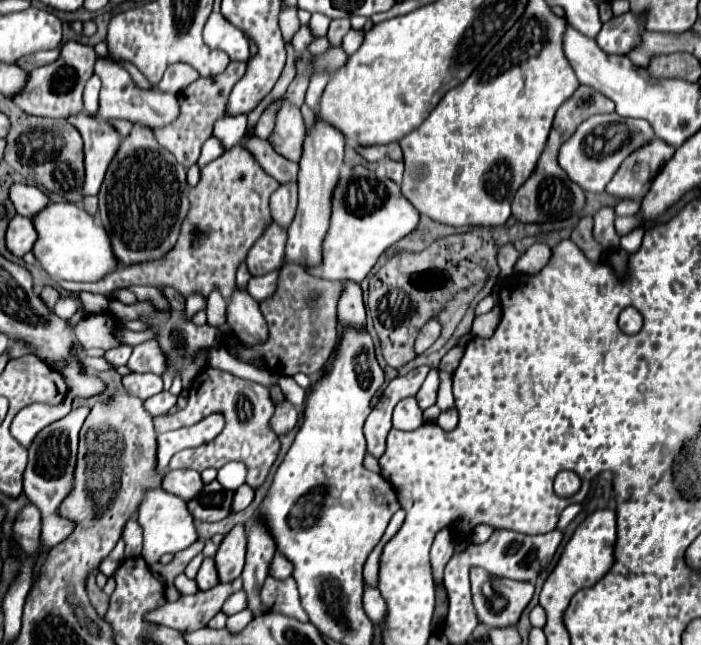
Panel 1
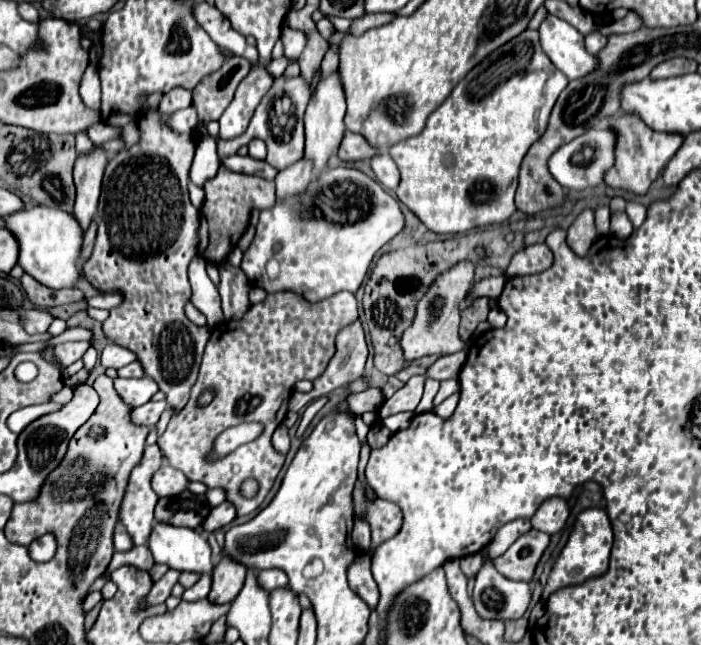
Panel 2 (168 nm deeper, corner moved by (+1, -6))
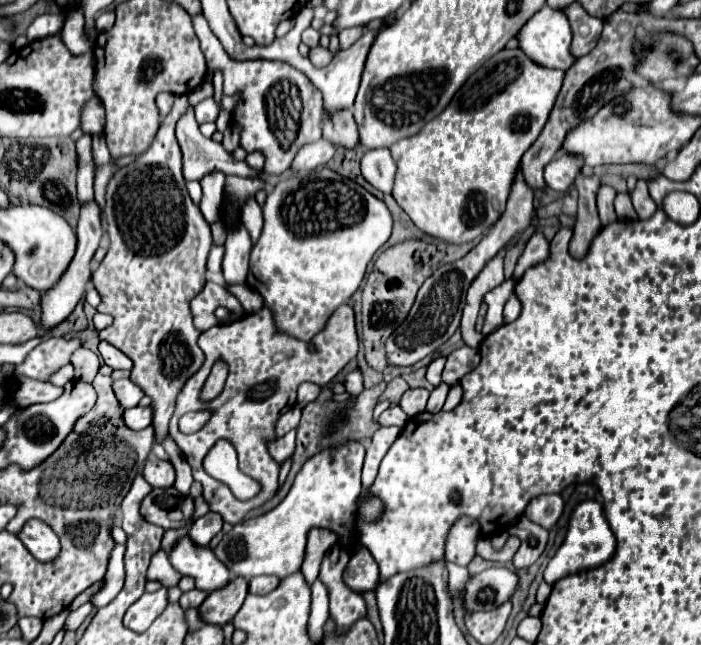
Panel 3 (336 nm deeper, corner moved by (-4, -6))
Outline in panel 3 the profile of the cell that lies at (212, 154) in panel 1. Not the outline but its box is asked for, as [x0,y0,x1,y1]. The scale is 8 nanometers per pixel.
[193,16,321,174]

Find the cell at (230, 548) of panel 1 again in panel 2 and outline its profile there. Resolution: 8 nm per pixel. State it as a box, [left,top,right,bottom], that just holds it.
[208,560,246,604]

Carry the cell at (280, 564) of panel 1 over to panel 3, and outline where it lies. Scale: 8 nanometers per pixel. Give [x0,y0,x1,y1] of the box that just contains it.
[249,576,279,594]

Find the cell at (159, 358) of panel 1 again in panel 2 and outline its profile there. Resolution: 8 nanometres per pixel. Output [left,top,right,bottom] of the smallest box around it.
[118,360,144,378]

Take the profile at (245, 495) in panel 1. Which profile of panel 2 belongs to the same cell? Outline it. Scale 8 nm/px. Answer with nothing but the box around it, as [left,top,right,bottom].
[202,502,236,532]

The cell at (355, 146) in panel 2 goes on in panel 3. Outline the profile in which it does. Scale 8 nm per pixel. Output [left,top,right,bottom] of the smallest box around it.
[323,110,359,150]

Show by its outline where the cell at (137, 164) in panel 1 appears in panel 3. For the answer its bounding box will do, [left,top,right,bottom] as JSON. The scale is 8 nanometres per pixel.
[91,96,213,442]

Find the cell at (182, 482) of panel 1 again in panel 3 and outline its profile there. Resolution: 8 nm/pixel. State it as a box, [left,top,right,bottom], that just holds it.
[143,460,175,488]

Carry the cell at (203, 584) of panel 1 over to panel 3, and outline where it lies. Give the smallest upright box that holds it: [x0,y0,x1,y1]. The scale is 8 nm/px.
[179,588,207,610]

